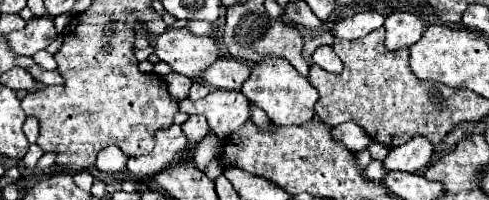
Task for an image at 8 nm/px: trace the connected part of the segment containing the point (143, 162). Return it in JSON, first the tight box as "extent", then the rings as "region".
{"extent":[128,125,188,177],"region":[[[172,125],[164,131],[156,133],[156,147],[152,153],[144,157],[136,157],[128,161],[128,169],[138,177],[152,177],[152,173],[158,173],[172,161],[176,161],[184,147],[188,145],[180,125]]]}

